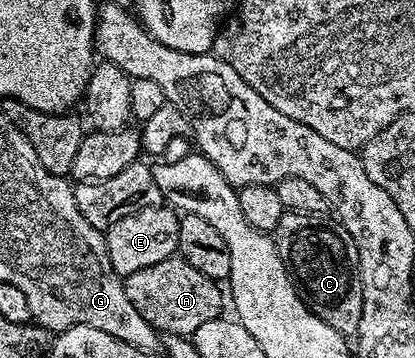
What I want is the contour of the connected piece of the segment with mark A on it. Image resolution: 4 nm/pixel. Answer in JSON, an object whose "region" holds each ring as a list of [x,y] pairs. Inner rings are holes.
{"region":[[[173,257],[166,261],[158,261],[158,265],[150,265],[146,269],[138,269],[134,273],[123,276],[126,297],[130,297],[130,305],[156,331],[164,335],[183,335],[191,337],[198,325],[206,325],[206,321],[221,318],[220,311],[226,307],[226,295],[220,292],[221,284],[215,279],[198,273],[185,259]]]}

